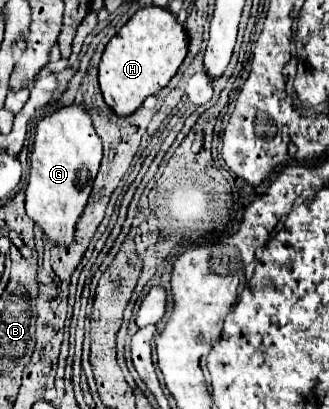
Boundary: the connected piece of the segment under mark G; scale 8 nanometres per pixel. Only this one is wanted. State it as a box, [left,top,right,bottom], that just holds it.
[26,106,102,246]

